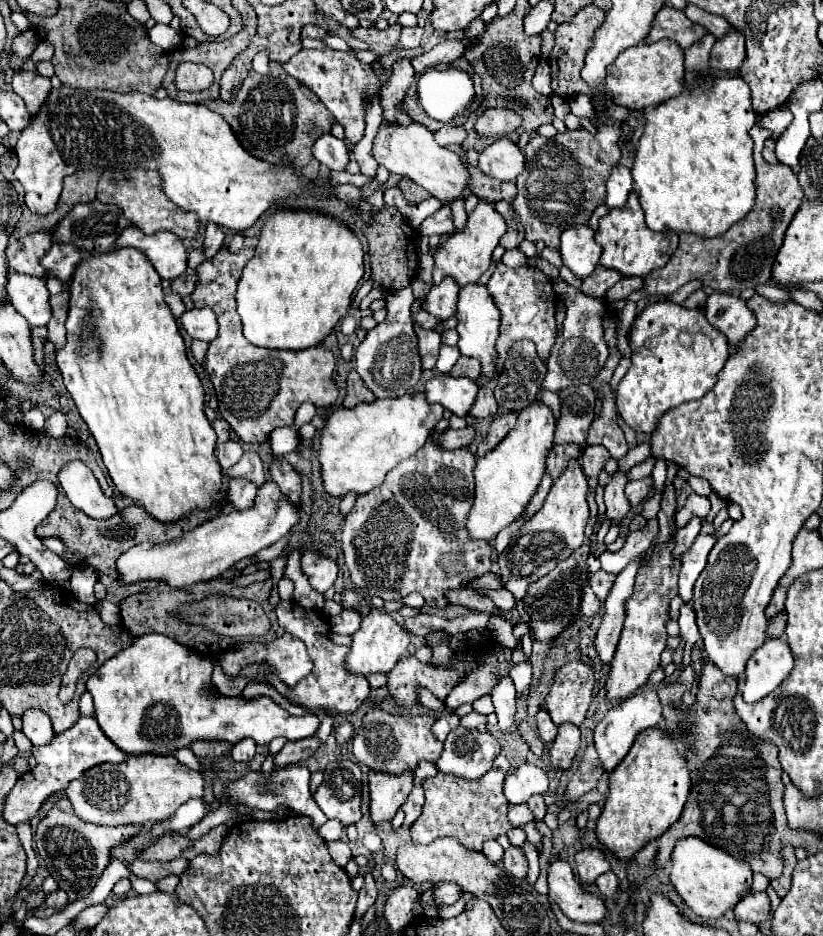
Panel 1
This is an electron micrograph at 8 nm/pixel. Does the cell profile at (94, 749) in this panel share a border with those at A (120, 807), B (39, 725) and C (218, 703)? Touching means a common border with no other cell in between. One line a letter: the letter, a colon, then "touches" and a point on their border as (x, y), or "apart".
A: touches (95, 765)
B: touches (45, 743)
C: touches (109, 737)

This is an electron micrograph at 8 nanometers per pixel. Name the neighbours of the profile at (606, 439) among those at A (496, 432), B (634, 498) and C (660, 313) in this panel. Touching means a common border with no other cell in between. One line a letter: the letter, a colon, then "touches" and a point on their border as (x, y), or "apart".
A: apart
B: apart
C: touches (616, 402)

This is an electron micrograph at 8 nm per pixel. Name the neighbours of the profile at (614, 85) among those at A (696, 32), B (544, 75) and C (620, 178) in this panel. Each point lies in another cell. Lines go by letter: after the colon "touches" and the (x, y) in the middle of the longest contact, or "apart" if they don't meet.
A: touches (666, 37)
B: apart
C: apart

